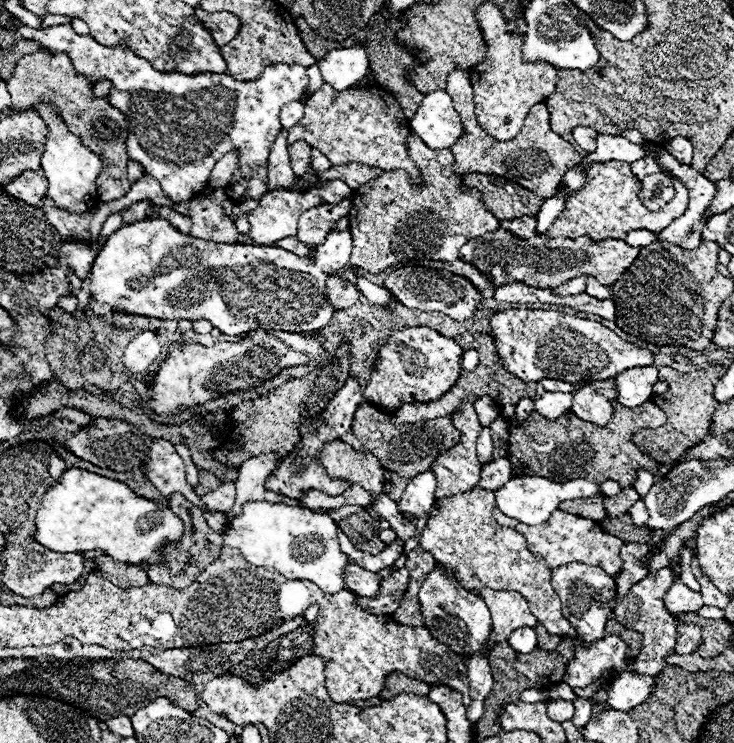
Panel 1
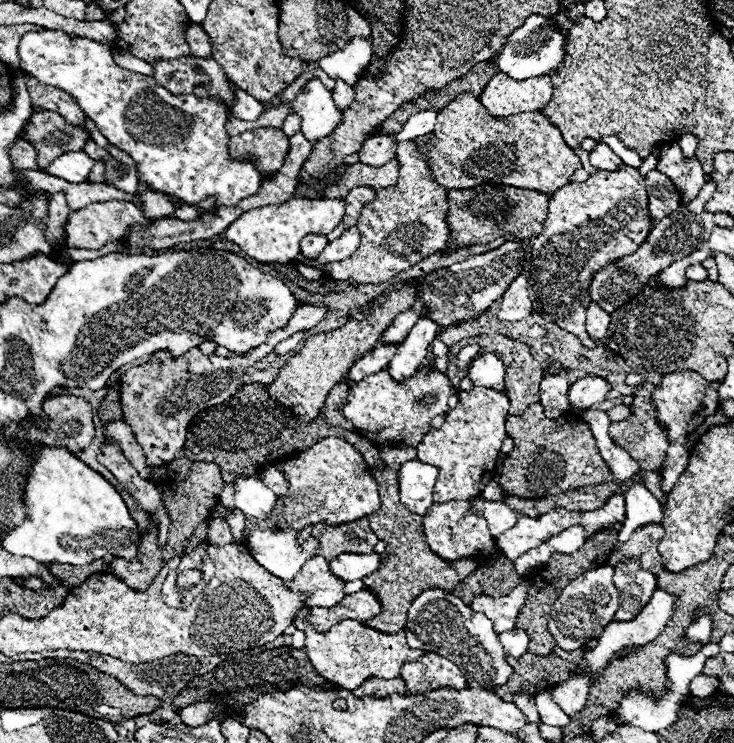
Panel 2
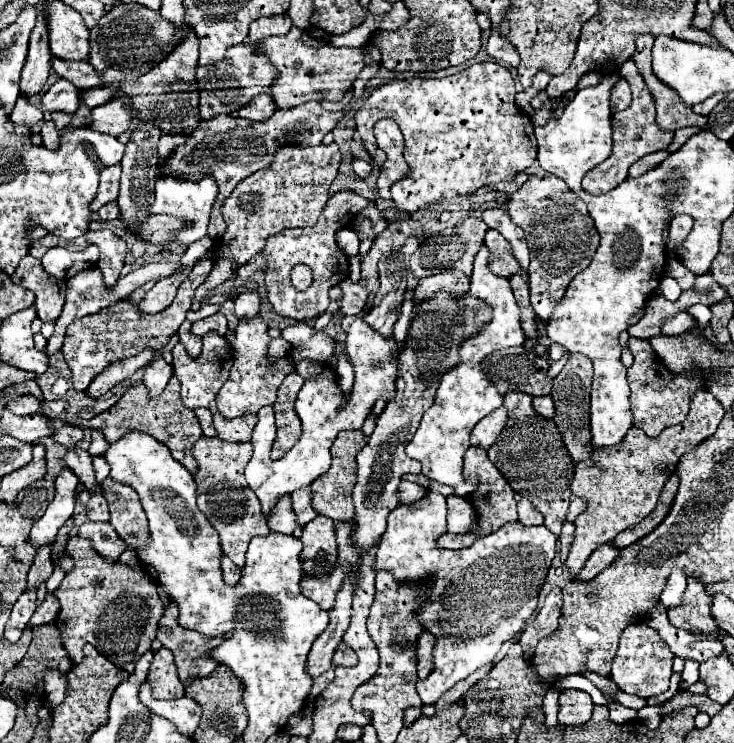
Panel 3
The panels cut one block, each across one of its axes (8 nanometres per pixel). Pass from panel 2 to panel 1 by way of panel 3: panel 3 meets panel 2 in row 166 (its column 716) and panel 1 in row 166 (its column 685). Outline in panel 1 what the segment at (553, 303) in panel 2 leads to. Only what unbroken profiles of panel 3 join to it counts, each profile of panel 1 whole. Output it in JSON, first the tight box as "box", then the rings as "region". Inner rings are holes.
{"box":[548,160,689,240],"region":[[[610,160],[604,164],[592,164],[592,168],[588,170],[586,186],[568,198],[564,212],[548,228],[550,236],[578,238],[578,236],[588,234],[592,240],[606,240],[606,238],[624,240],[626,234],[634,228],[646,228],[651,232],[660,232],[684,213],[689,202],[688,192],[682,180],[676,180],[676,176],[672,176],[670,172],[666,174],[672,178],[676,194],[659,212],[650,212],[642,206],[638,198],[640,182],[634,178],[628,162]]]}

